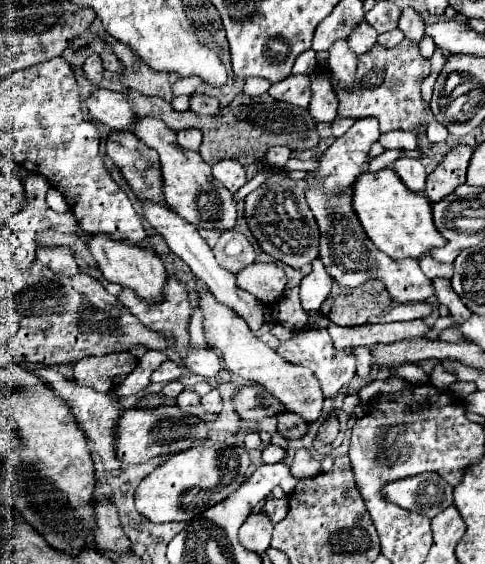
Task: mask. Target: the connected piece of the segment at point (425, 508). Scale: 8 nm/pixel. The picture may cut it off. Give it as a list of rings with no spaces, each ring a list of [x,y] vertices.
[[[435,471],[391,481],[383,487],[383,497],[403,509],[435,517],[453,505],[453,487]]]

